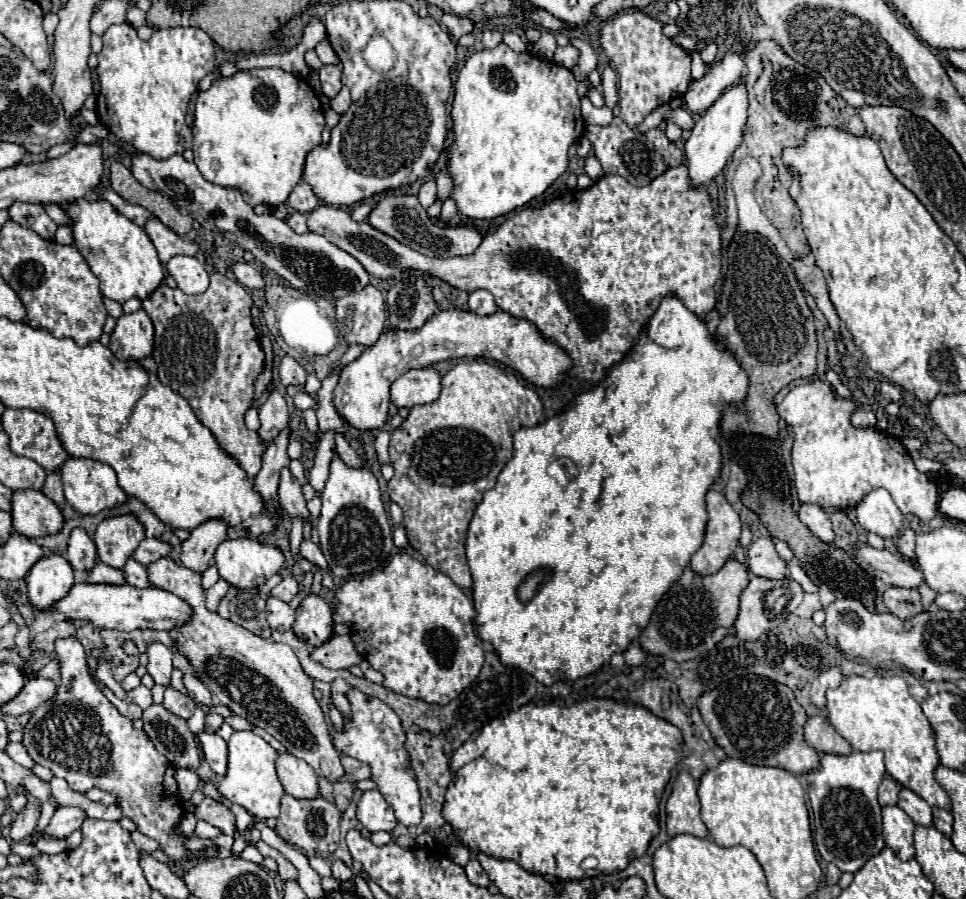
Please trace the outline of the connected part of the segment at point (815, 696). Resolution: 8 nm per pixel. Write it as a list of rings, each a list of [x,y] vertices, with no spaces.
[[[832,667],[832,669],[820,673],[820,675],[814,679],[812,689],[810,689],[812,705],[814,705],[816,709],[822,711],[824,705],[826,705],[826,695],[824,695],[826,689],[834,689],[834,687],[838,687],[840,681],[842,681],[842,673],[840,673],[836,667]]]

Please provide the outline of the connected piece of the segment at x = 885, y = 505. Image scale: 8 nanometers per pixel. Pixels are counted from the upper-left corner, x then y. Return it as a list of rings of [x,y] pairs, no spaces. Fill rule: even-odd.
[[[876,489],[868,493],[856,505],[856,515],[858,523],[866,531],[872,531],[884,539],[896,539],[904,521],[904,515],[886,489]]]

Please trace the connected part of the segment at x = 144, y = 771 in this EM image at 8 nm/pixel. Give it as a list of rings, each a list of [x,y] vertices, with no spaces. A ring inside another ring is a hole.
[[[72,635],[56,639],[56,657],[60,661],[62,683],[56,695],[44,701],[24,727],[24,747],[34,763],[50,767],[54,777],[66,779],[68,787],[76,793],[86,793],[96,787],[112,793],[124,817],[130,817],[138,831],[160,843],[164,855],[174,861],[172,871],[178,877],[202,863],[204,849],[190,851],[184,843],[190,837],[176,833],[182,819],[182,801],[178,799],[178,783],[174,779],[174,765],[156,751],[144,729],[134,729],[132,719],[118,713],[118,709],[96,687],[86,665],[82,643]],[[106,737],[106,747],[102,739]]]

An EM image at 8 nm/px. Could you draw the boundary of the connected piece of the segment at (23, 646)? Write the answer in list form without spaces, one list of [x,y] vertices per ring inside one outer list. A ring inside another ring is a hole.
[[[10,605],[10,611],[14,613],[14,615],[12,615],[12,621],[16,621],[16,623],[20,625],[20,633],[16,635],[16,649],[18,649],[18,653],[20,653],[22,657],[30,657],[30,655],[32,655],[32,651],[30,651],[30,647],[28,647],[28,643],[30,643],[30,631],[28,631],[24,619],[18,615],[16,605]]]

